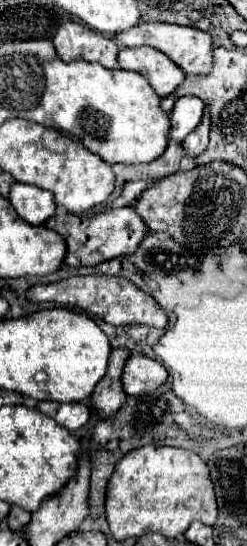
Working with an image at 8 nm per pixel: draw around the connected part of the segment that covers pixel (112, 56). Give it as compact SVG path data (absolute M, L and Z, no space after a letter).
M66 21L58 27L54 35L54 47L62 61L70 63L76 59L84 61L96 61L108 69L118 67L116 55L120 47L114 43L114 39L104 37L90 27L84 27L74 21Z

